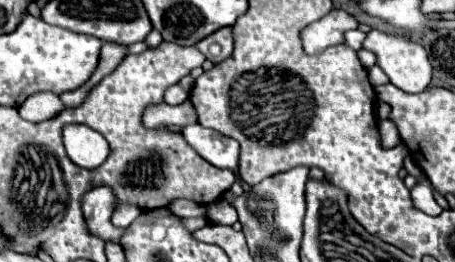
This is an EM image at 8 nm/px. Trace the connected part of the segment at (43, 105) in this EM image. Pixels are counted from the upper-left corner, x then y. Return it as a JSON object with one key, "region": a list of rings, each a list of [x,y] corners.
{"region":[[[40,93],[38,97],[32,97],[30,101],[26,101],[22,109],[18,109],[20,117],[30,123],[42,123],[48,119],[54,119],[62,111],[64,111],[62,101],[52,93]]]}

